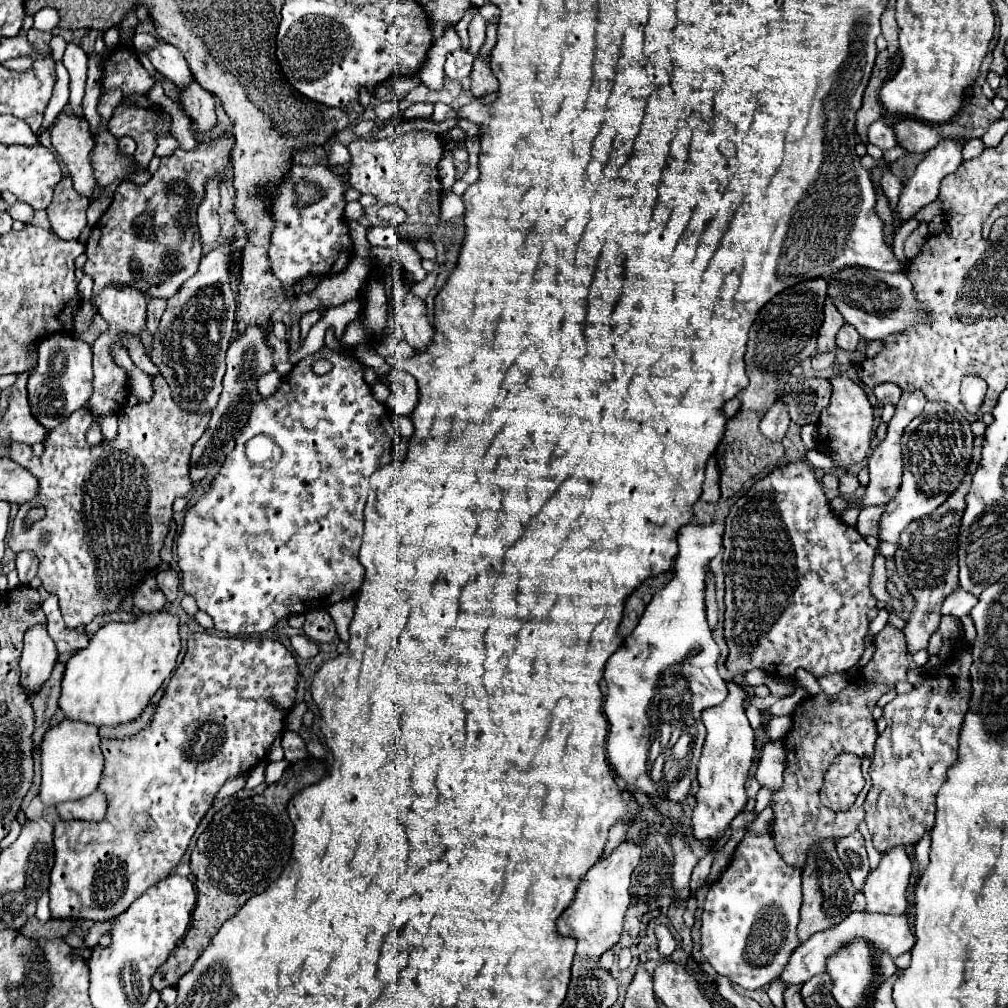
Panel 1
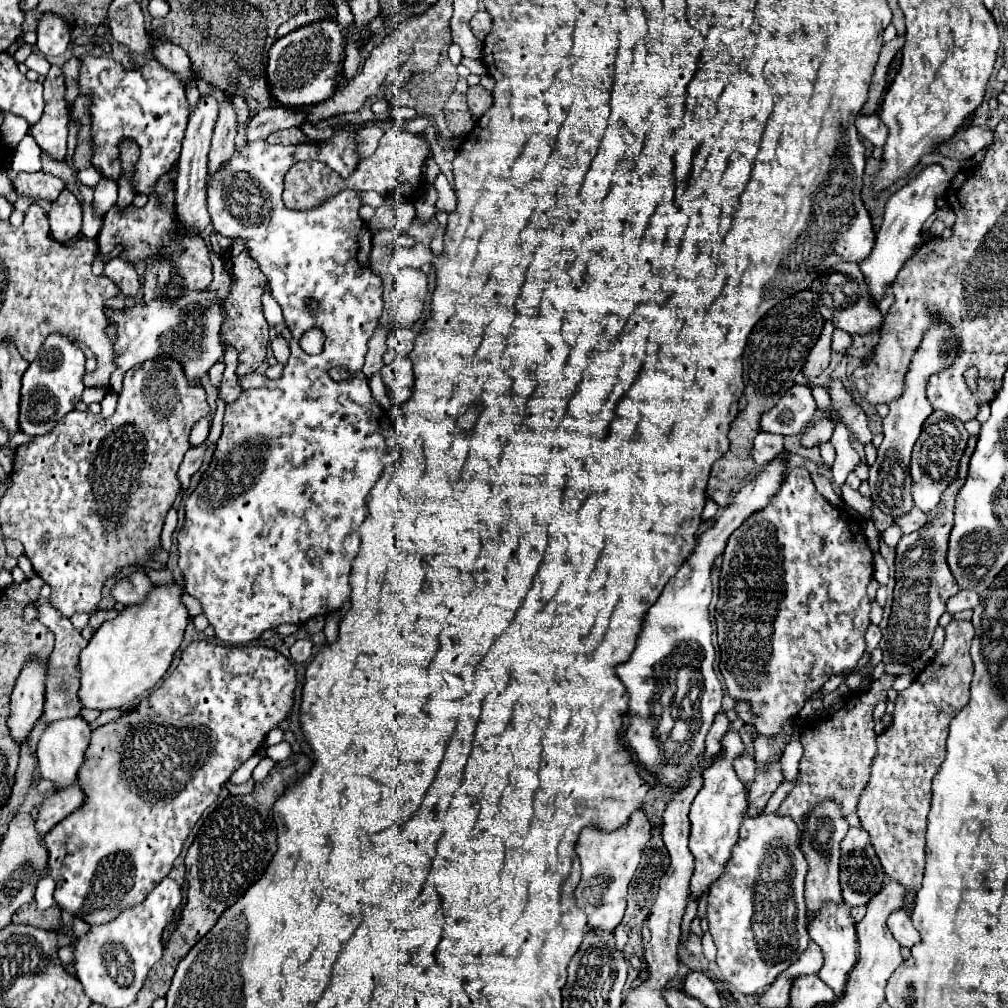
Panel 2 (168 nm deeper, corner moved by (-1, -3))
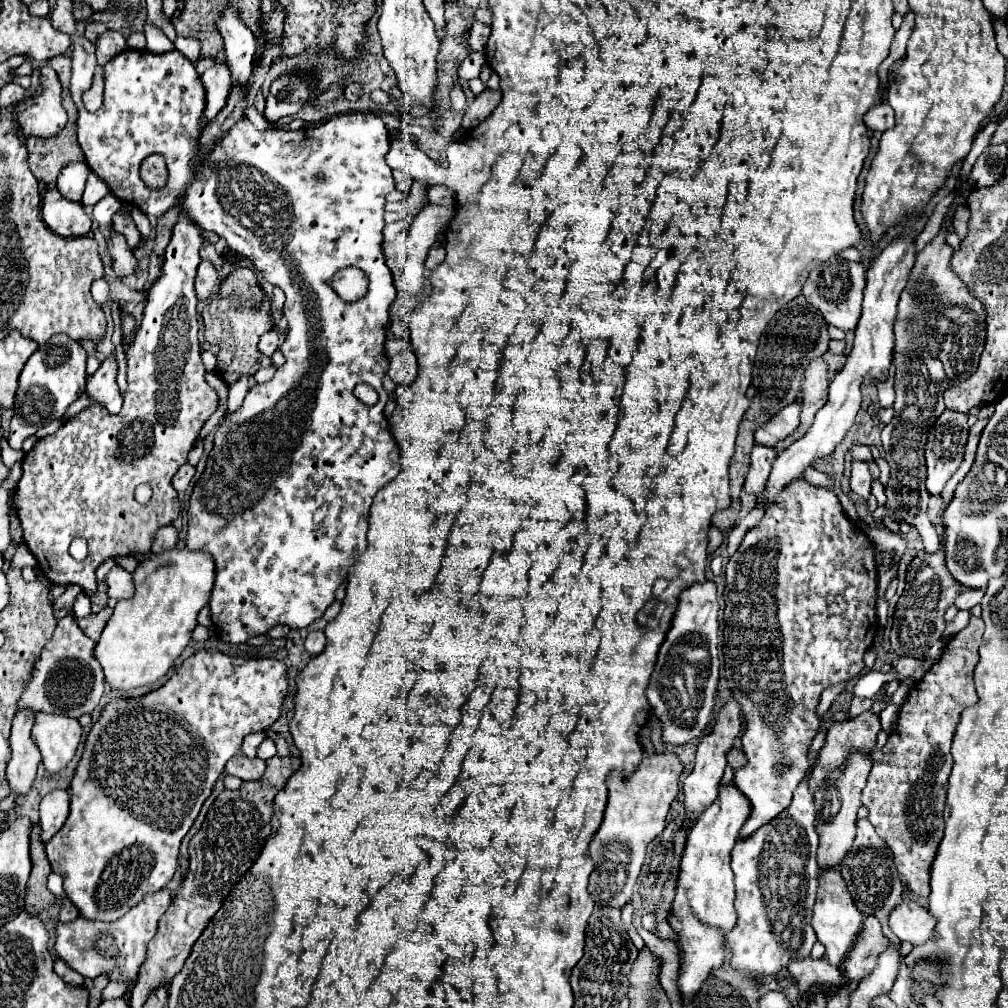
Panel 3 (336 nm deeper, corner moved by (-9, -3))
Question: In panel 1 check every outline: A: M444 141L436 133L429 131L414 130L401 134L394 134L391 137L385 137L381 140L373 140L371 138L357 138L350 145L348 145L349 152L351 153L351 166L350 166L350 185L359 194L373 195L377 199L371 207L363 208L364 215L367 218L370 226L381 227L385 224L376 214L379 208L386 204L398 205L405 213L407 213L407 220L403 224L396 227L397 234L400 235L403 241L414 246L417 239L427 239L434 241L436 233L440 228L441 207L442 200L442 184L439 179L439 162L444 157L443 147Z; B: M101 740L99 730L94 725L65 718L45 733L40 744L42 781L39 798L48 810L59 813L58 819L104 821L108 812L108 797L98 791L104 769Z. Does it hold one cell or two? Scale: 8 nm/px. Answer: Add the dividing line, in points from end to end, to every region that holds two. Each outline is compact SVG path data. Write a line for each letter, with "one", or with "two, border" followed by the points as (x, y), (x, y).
A: one
B: two, border (97, 791), (80, 799), (66, 800), (60, 803), (54, 810)

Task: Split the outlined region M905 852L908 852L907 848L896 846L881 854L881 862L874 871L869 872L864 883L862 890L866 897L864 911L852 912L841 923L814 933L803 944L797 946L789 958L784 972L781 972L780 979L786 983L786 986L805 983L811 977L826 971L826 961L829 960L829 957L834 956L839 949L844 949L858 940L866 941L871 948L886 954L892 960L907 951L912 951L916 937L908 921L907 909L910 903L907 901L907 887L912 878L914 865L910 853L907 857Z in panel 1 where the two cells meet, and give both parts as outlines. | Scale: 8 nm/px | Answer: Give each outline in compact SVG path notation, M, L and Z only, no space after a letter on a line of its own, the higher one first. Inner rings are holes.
M892 847L881 854L881 862L869 872L862 893L866 897L864 911L868 913L904 915L907 914L907 887L912 878L913 860L908 849Z
M867 911L852 912L841 923L814 933L803 944L798 945L791 958L789 958L784 972L781 972L780 979L786 983L786 986L805 983L811 977L826 971L826 961L829 960L829 957L834 956L834 953L837 953L839 949L844 949L844 947L858 940L866 941L866 944L869 944L871 948L886 954L886 956L894 960L903 953L912 951L916 937L911 925L909 925L907 914L890 915L868 913Z

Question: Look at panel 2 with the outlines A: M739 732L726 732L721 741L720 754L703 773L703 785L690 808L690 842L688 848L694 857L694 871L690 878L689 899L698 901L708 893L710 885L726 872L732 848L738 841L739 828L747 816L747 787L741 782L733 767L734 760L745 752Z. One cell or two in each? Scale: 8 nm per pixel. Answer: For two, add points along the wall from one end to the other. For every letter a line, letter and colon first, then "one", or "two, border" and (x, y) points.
A: one

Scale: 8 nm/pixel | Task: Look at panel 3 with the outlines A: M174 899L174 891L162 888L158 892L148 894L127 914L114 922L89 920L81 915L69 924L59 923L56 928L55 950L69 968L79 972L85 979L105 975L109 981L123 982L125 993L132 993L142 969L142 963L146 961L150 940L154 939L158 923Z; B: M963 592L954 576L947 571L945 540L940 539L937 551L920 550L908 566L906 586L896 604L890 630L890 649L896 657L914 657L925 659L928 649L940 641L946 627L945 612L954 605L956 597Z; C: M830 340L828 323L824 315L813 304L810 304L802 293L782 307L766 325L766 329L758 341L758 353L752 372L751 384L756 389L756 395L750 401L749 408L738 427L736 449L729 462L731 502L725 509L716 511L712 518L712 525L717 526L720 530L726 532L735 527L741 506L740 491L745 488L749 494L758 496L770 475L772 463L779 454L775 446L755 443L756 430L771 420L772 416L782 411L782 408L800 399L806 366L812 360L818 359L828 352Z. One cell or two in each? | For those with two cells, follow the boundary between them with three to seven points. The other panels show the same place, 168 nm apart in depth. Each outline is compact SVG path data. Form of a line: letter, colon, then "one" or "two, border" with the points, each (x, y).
A: one
B: one
C: two, border (755, 443), (750, 452), (748, 470), (743, 487)

